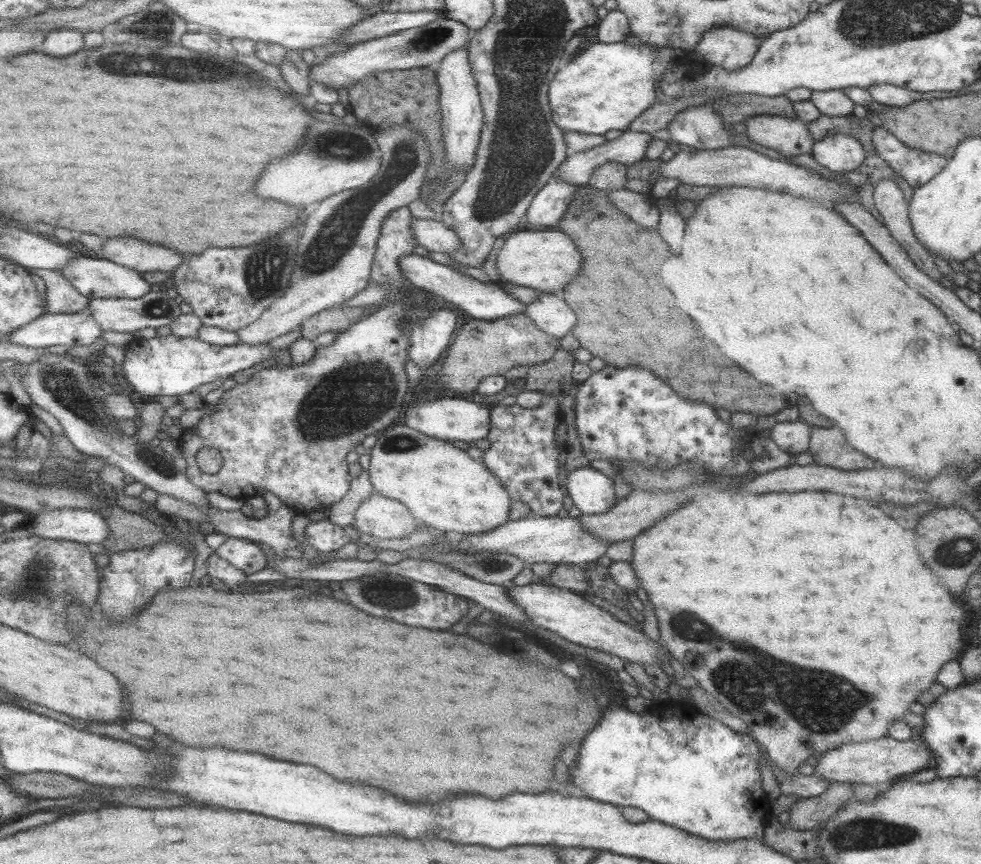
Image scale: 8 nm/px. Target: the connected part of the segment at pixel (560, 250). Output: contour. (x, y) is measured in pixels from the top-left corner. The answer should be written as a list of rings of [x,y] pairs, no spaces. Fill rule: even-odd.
[[[558,227],[541,231],[527,228],[513,232],[500,247],[496,268],[500,278],[516,285],[528,286],[543,293],[555,293],[565,288],[581,272],[583,256],[575,242]]]

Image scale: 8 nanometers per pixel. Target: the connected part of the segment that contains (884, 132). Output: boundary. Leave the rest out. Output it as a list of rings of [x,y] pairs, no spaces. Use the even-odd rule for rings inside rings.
[[[874,127],[871,135],[876,154],[912,187],[924,185],[947,164],[944,155],[909,148],[886,128]]]

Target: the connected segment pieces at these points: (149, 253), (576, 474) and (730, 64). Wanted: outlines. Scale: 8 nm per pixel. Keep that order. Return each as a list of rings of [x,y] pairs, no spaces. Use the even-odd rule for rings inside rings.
[[[113,238],[102,248],[103,259],[137,272],[171,272],[183,264],[183,254],[139,238]]]
[[[589,465],[570,472],[567,490],[576,513],[605,514],[617,504],[613,495],[613,479]]]
[[[711,27],[701,34],[701,40],[689,52],[698,54],[706,64],[733,72],[751,63],[760,42],[758,36],[733,27]]]

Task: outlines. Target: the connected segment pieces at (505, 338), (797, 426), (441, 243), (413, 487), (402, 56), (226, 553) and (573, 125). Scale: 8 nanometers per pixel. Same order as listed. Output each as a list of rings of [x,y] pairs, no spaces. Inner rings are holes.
[[[515,314],[493,320],[471,320],[463,326],[449,352],[444,356],[441,382],[455,392],[469,393],[477,388],[485,377],[504,375],[516,366],[530,366],[551,360],[561,349],[561,339],[541,330],[540,326],[526,314]]]
[[[799,421],[776,422],[770,430],[769,438],[785,452],[797,455],[808,450],[810,425]]]
[[[417,217],[412,222],[412,230],[415,231],[418,244],[429,251],[444,252],[452,256],[462,245],[457,233],[438,218]]]
[[[393,425],[382,431],[370,451],[369,473],[373,486],[381,494],[403,502],[417,521],[447,534],[485,534],[511,522],[510,492],[501,479],[482,462],[477,462],[467,451],[440,438],[433,438],[407,425]]]
[[[445,16],[385,38],[357,43],[345,52],[330,55],[320,64],[311,66],[309,79],[312,84],[324,84],[337,90],[339,88],[350,90],[375,72],[438,66],[453,50],[465,48],[471,30],[466,24]]]
[[[229,537],[215,552],[247,575],[255,574],[267,566],[263,546],[249,540]]]
[[[595,42],[589,48],[564,65],[550,84],[551,107],[556,123],[564,130],[603,135],[608,130],[623,131],[635,118],[654,104],[655,90],[653,82],[659,81],[679,60],[687,57],[685,51],[668,47],[629,46],[624,42],[604,44]]]

